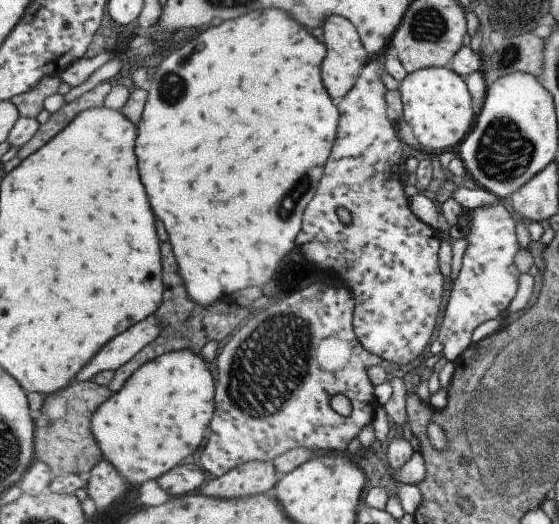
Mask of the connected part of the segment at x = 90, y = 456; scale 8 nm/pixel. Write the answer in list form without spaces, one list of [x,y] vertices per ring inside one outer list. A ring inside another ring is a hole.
[[[95,379],[88,381],[75,381],[62,395],[66,395],[67,411],[63,418],[54,419],[44,415],[36,421],[35,453],[37,459],[42,459],[52,469],[54,476],[62,471],[70,474],[86,473],[92,471],[96,465],[105,459],[103,449],[99,446],[91,428],[91,419],[99,407],[110,399],[114,393],[110,386],[100,385]],[[76,382],[76,385],[75,385]],[[58,471],[58,473],[56,473]]]

